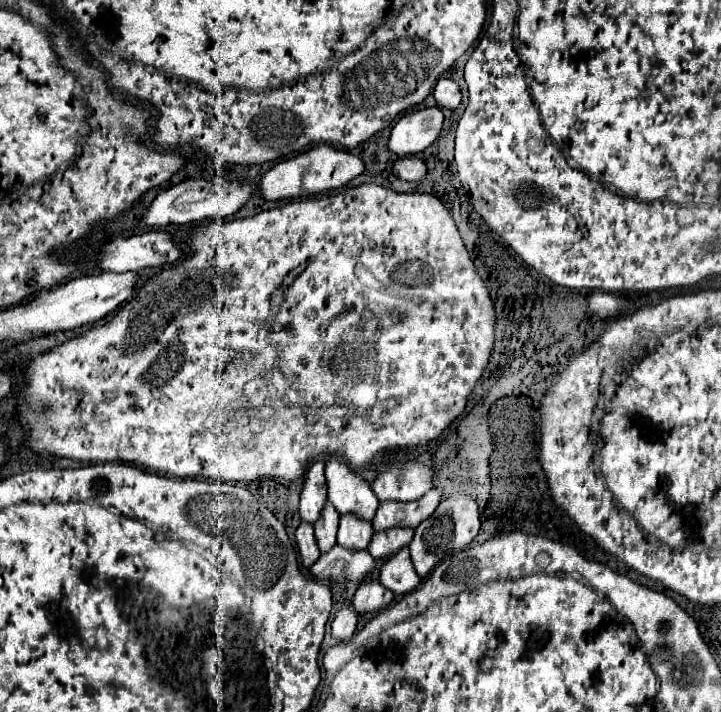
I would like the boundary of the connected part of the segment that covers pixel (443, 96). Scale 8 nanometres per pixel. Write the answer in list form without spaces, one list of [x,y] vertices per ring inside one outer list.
[[[438,79],[434,87],[434,99],[440,107],[446,109],[456,109],[460,105],[460,89],[452,79]]]

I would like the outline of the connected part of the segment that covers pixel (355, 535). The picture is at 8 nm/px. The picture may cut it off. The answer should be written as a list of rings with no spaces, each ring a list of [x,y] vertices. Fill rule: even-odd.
[[[340,515],[338,527],[338,545],[348,549],[366,549],[372,539],[372,523],[364,523],[364,519],[356,519],[356,515]]]

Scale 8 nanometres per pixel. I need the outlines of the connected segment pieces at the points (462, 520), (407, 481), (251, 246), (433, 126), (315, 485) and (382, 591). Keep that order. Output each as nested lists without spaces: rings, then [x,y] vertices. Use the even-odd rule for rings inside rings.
[[[456,491],[446,499],[442,499],[436,511],[416,527],[416,535],[408,545],[416,573],[420,577],[426,577],[436,567],[438,561],[442,561],[448,553],[466,547],[478,535],[478,531],[480,531],[480,511],[474,497],[470,497],[466,491]]]
[[[398,459],[378,473],[372,483],[372,491],[380,501],[416,501],[432,489],[432,477],[432,465]]]
[[[361,184],[320,199],[292,201],[254,217],[234,219],[230,223],[210,223],[188,239],[188,251],[188,259],[174,263],[170,269],[150,279],[104,327],[70,339],[28,365],[28,381],[24,395],[20,397],[18,419],[26,429],[26,443],[32,449],[80,461],[148,463],[148,467],[160,473],[190,479],[202,477],[238,483],[268,475],[294,481],[304,473],[306,463],[314,457],[342,453],[354,467],[360,467],[366,465],[378,451],[424,445],[436,439],[464,411],[466,399],[488,365],[494,345],[494,303],[486,285],[478,277],[472,259],[468,257],[452,215],[434,195],[396,193],[383,186]],[[302,263],[308,263],[306,269],[296,277],[296,283],[284,289],[282,301],[272,301],[272,293],[282,285],[284,277]],[[294,389],[302,389],[298,391],[298,401],[304,401],[300,407],[290,401],[290,393]]]
[[[438,105],[406,111],[392,127],[388,149],[398,157],[424,151],[440,135],[442,121],[444,115]]]
[[[316,459],[306,471],[304,487],[300,493],[300,517],[306,523],[314,523],[320,517],[320,511],[326,501],[326,479],[324,479],[324,461]]]
[[[364,579],[354,595],[354,609],[358,613],[380,611],[394,601],[394,593],[388,591],[378,579]]]

